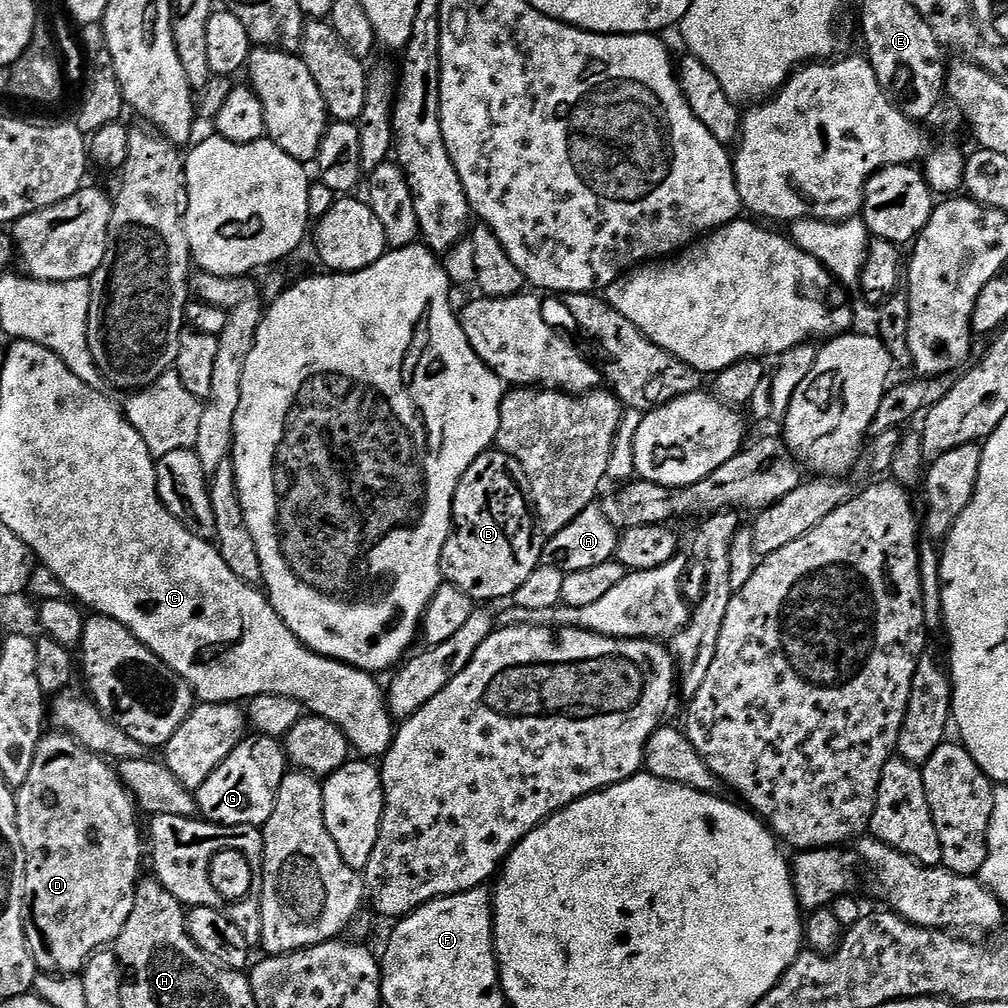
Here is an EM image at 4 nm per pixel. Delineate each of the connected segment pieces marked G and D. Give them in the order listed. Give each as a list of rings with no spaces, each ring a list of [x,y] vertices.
[[[249,735],[241,740],[238,746],[234,746],[234,750],[230,750],[222,766],[218,766],[218,770],[214,770],[214,774],[210,774],[210,778],[206,778],[206,782],[202,782],[202,786],[195,789],[194,795],[199,815],[210,824],[262,826],[268,821],[270,814],[274,814],[278,790],[282,786],[285,775],[286,753],[283,743],[275,736]]]
[[[59,730],[49,731],[38,742],[38,750],[34,754],[34,764],[30,766],[30,774],[26,777],[26,782],[18,789],[16,793],[16,825],[18,826],[18,838],[24,847],[24,933],[26,934],[26,942],[28,943],[28,953],[32,955],[32,960],[35,962],[37,969],[44,974],[80,974],[83,973],[84,965],[88,963],[88,959],[94,953],[107,949],[109,946],[115,945],[116,939],[122,934],[122,926],[126,926],[126,918],[130,918],[130,910],[134,910],[134,898],[136,897],[136,886],[141,879],[140,873],[140,832],[142,836],[142,824],[136,821],[138,817],[138,809],[134,803],[133,797],[130,795],[127,788],[120,783],[120,778],[117,769],[103,756],[96,756],[90,750],[86,750],[80,745],[77,740],[70,736],[65,736]]]

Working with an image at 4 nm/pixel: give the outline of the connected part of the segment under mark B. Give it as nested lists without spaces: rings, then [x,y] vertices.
[[[489,450],[477,458],[462,474],[452,503],[452,535],[444,547],[444,561],[440,564],[443,579],[462,590],[473,602],[492,602],[515,597],[518,586],[540,567],[544,554],[545,535],[536,519],[536,503],[532,500],[530,482],[522,462],[499,450]]]

